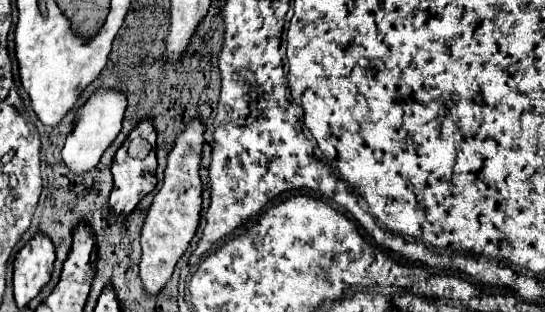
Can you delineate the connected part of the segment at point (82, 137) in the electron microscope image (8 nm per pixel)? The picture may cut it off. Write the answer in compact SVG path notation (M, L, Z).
M98 90L88 98L84 106L78 108L76 116L80 118L76 120L74 130L68 134L66 144L62 148L62 160L72 174L84 174L96 168L104 150L114 142L114 138L122 128L124 110L126 110L126 96L116 90Z

